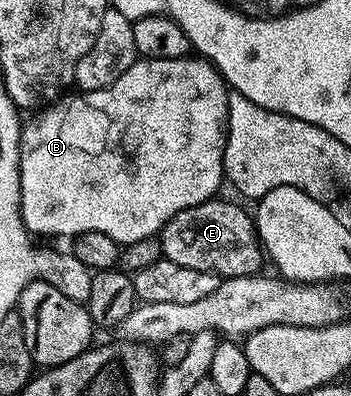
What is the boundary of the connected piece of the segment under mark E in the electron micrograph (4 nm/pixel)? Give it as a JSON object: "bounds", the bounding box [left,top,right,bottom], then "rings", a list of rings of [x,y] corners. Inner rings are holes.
{"bounds":[159,199,263,278],"rings":[[[221,199],[204,200],[199,206],[191,206],[179,214],[175,214],[175,218],[166,222],[165,227],[159,233],[162,257],[179,266],[188,266],[191,270],[207,270],[218,278],[252,276],[260,273],[262,271],[263,249],[261,239],[257,237],[254,217],[250,213],[248,216],[239,205]]]}

